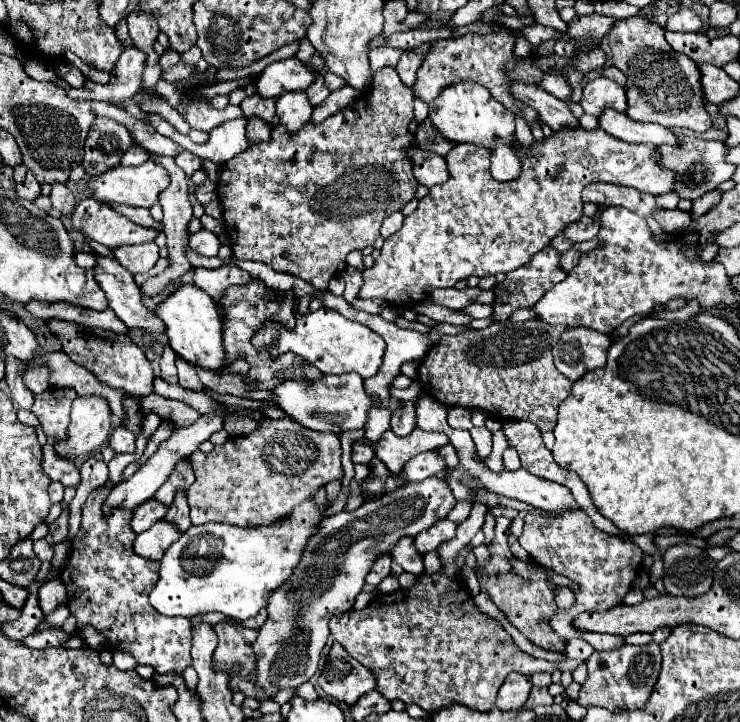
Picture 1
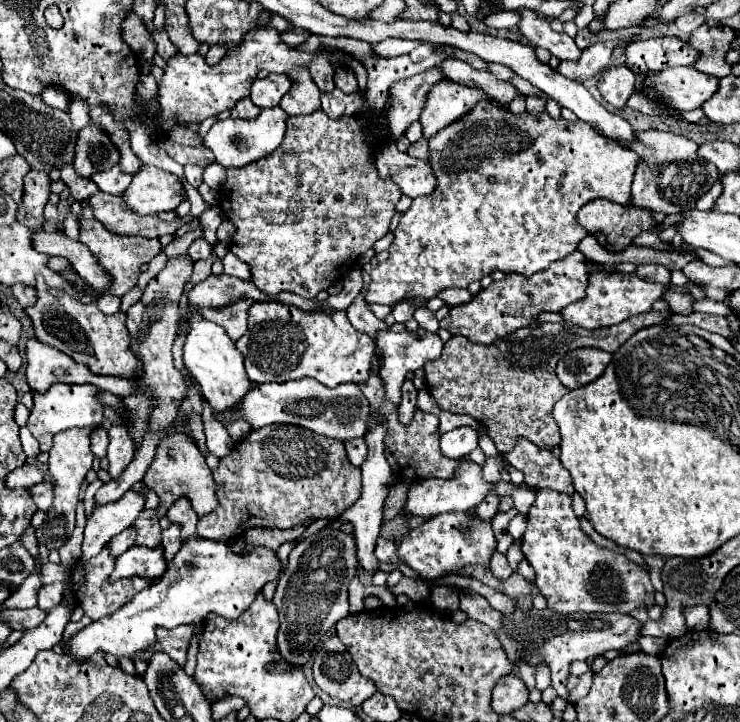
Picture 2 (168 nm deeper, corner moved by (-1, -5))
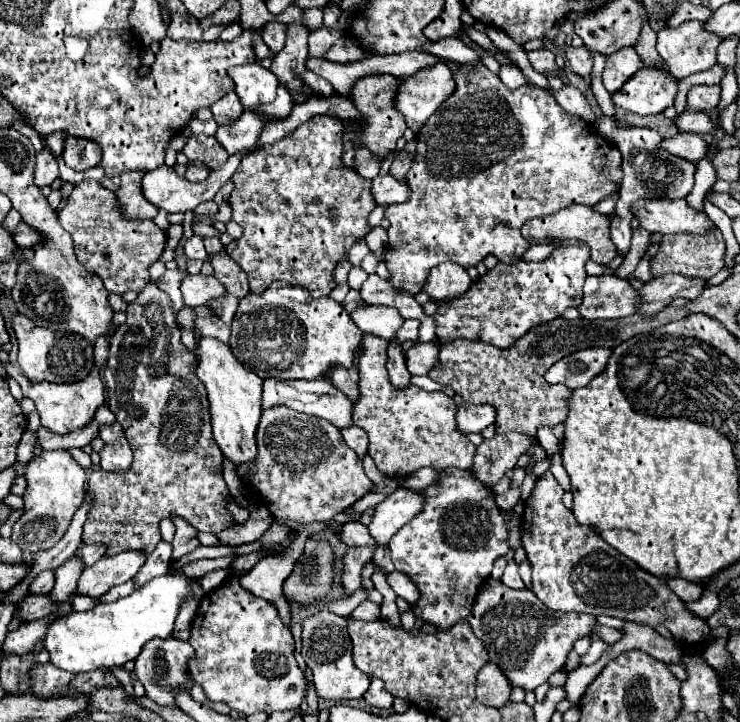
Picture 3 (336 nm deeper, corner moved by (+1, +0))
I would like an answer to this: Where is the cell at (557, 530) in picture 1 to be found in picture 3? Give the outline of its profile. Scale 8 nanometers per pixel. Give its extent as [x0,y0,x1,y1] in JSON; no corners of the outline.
[520,471,710,643]

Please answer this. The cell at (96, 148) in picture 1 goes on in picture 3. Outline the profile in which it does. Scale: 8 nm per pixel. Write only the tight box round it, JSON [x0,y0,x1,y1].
[60,135,102,171]

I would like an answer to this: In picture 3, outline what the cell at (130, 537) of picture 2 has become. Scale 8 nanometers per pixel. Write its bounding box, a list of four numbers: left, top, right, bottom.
[74,545,102,567]

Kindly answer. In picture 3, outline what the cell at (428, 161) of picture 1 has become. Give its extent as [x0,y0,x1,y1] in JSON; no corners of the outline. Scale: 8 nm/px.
[372,175,410,205]

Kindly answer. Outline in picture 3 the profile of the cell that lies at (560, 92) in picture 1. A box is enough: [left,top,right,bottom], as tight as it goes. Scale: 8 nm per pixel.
[426,37,478,63]

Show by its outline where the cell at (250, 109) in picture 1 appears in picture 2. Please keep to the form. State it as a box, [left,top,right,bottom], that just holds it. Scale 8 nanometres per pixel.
[232,98,260,120]

